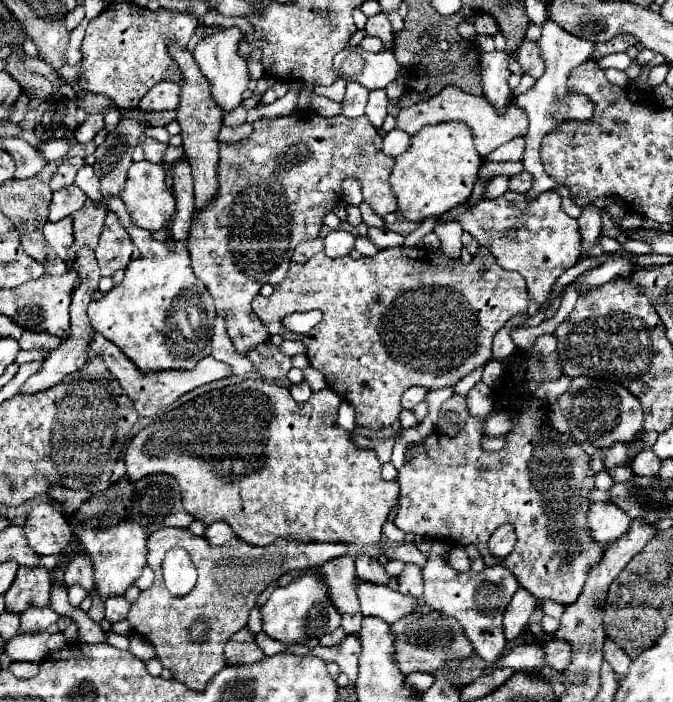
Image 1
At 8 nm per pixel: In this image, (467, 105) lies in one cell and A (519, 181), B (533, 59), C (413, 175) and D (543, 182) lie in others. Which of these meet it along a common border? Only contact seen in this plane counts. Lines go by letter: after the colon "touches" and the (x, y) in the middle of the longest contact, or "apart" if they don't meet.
A: apart
B: apart
C: touches (460, 123)
D: touches (527, 116)

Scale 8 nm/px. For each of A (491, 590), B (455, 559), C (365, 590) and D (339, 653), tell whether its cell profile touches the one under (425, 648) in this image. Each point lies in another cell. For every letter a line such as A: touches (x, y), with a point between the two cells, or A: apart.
A: touches (457, 622)
B: apart
C: touches (406, 614)
D: apart

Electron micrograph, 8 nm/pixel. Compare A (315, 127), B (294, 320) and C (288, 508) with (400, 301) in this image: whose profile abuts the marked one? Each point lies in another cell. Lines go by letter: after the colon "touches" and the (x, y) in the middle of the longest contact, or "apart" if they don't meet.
A: touches (258, 316)
B: touches (302, 311)
C: touches (335, 392)

